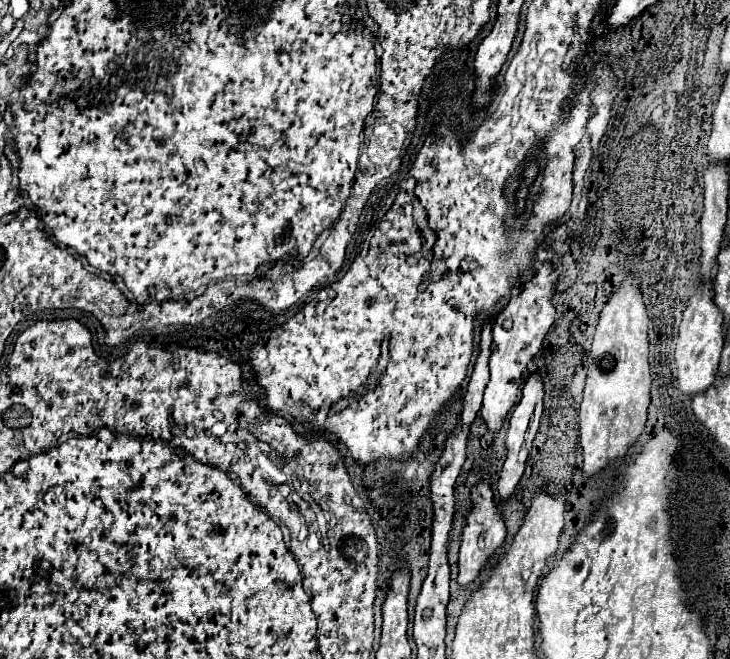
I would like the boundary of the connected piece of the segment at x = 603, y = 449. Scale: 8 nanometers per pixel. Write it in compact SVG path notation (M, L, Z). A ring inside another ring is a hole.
M627 275L621 285L607 299L593 335L591 351L587 355L589 371L579 405L579 431L583 445L583 471L595 475L611 461L621 459L629 447L643 433L647 421L647 407L651 401L651 373L649 373L649 343L647 343L649 315L641 295L641 279ZM613 359L613 369L601 369L599 361Z

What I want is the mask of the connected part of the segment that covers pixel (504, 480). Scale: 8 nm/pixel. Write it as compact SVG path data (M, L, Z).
M531 373L529 379L525 381L525 387L523 387L523 397L519 401L519 405L513 409L511 413L511 419L509 419L509 431L507 431L507 459L505 459L505 465L503 465L503 471L501 471L501 477L499 477L499 495L501 499L507 499L515 485L519 483L521 475L523 475L523 469L525 469L525 461L529 457L529 451L531 451L531 443L533 443L533 437L537 433L537 427L539 427L539 419L541 419L541 411L543 411L543 381L541 381L541 375L539 373Z

